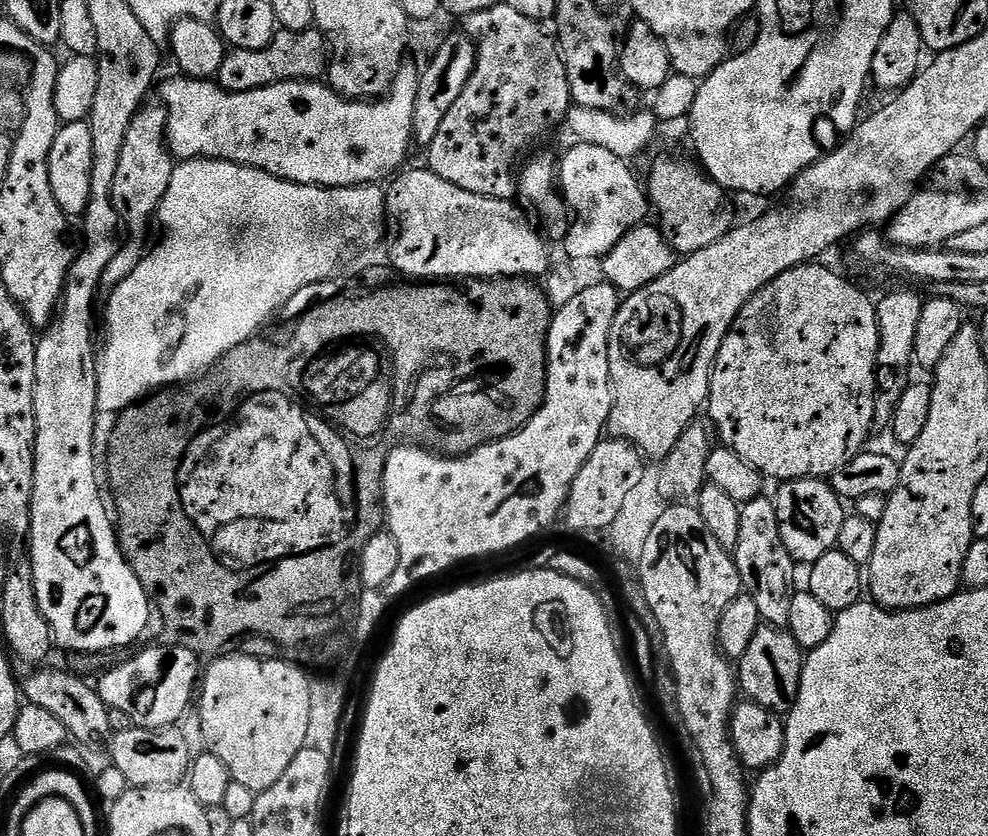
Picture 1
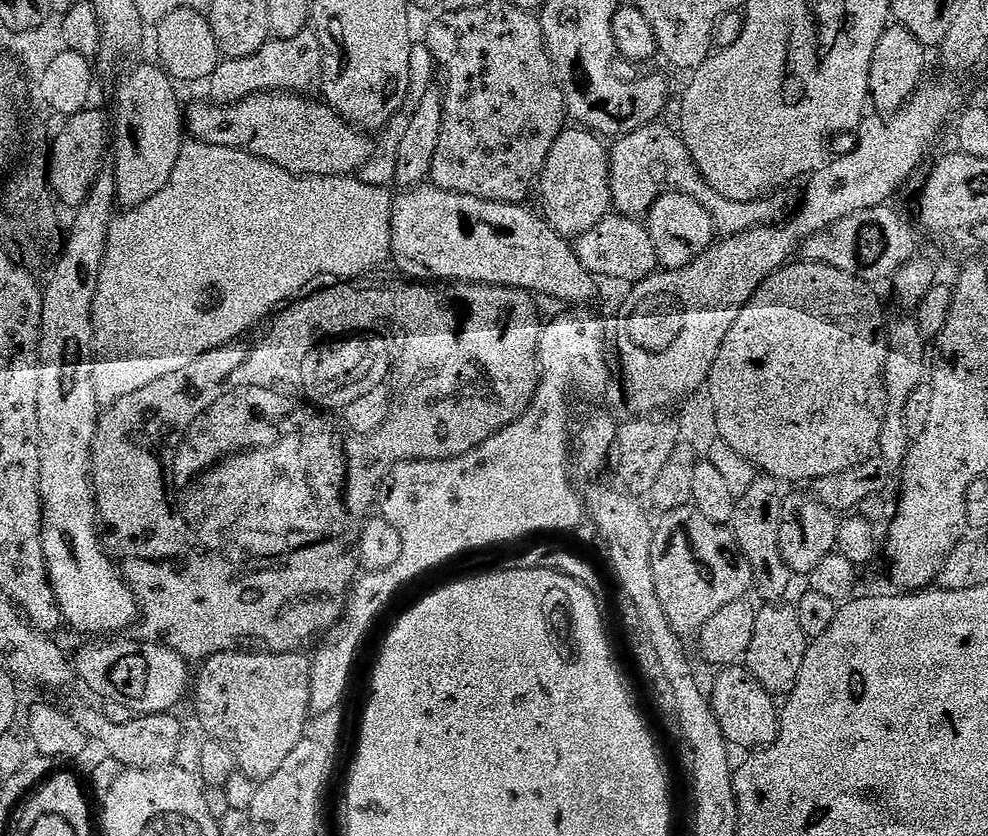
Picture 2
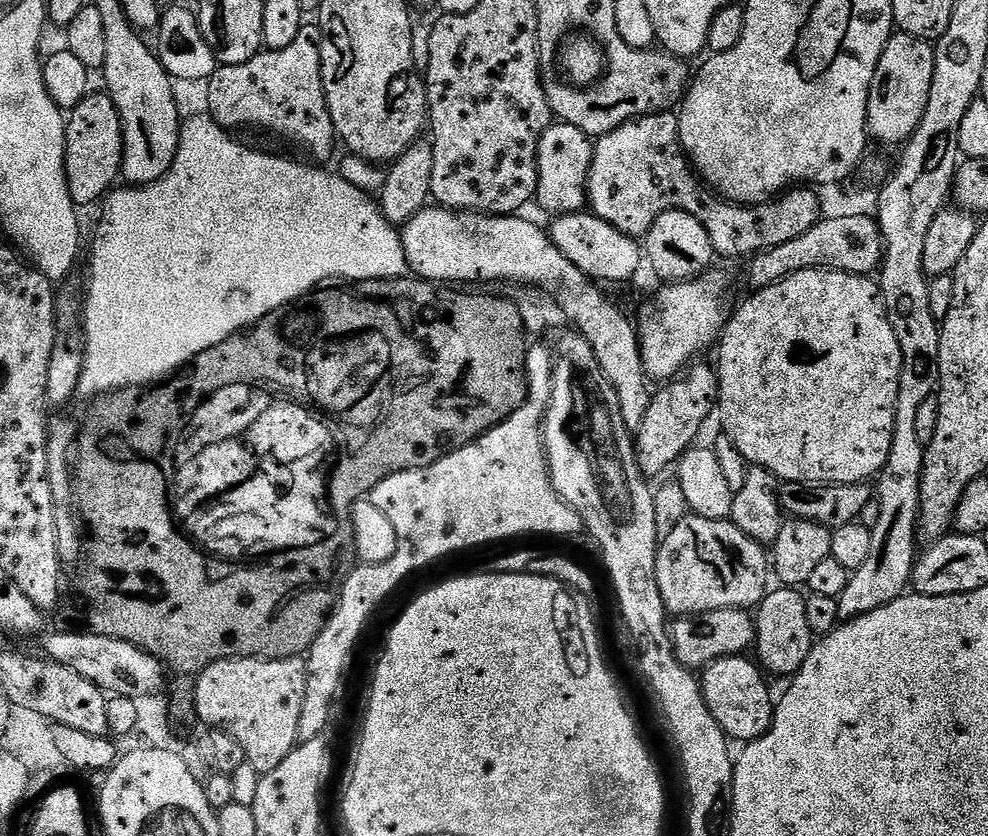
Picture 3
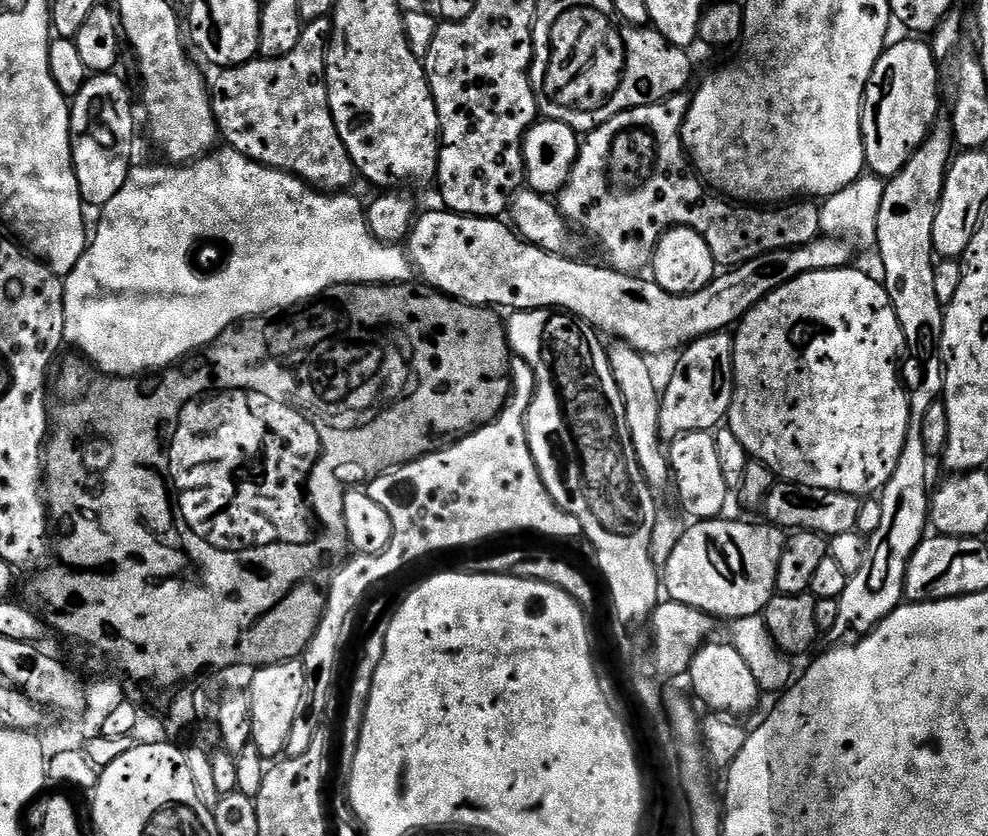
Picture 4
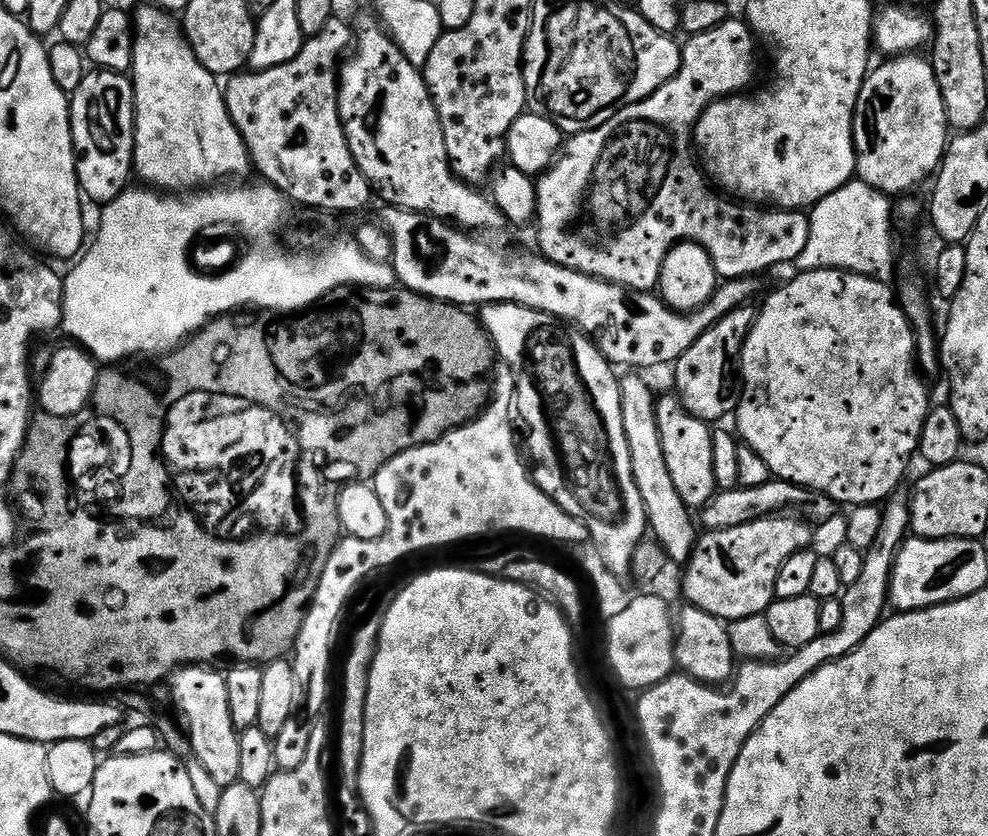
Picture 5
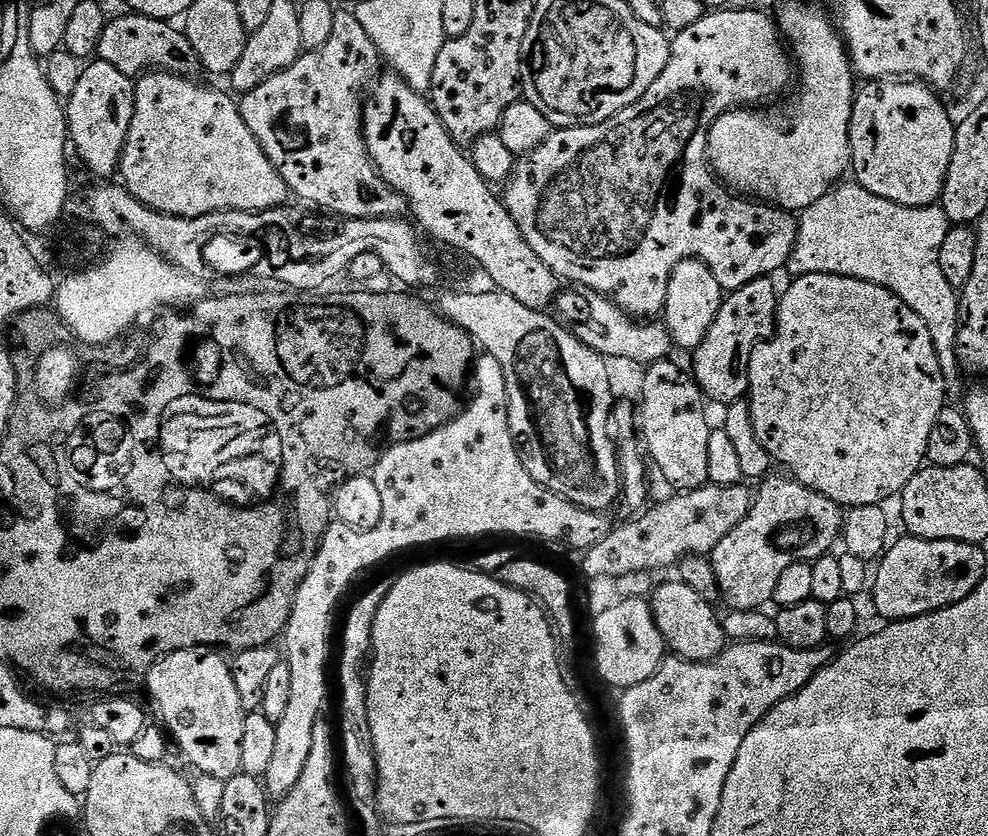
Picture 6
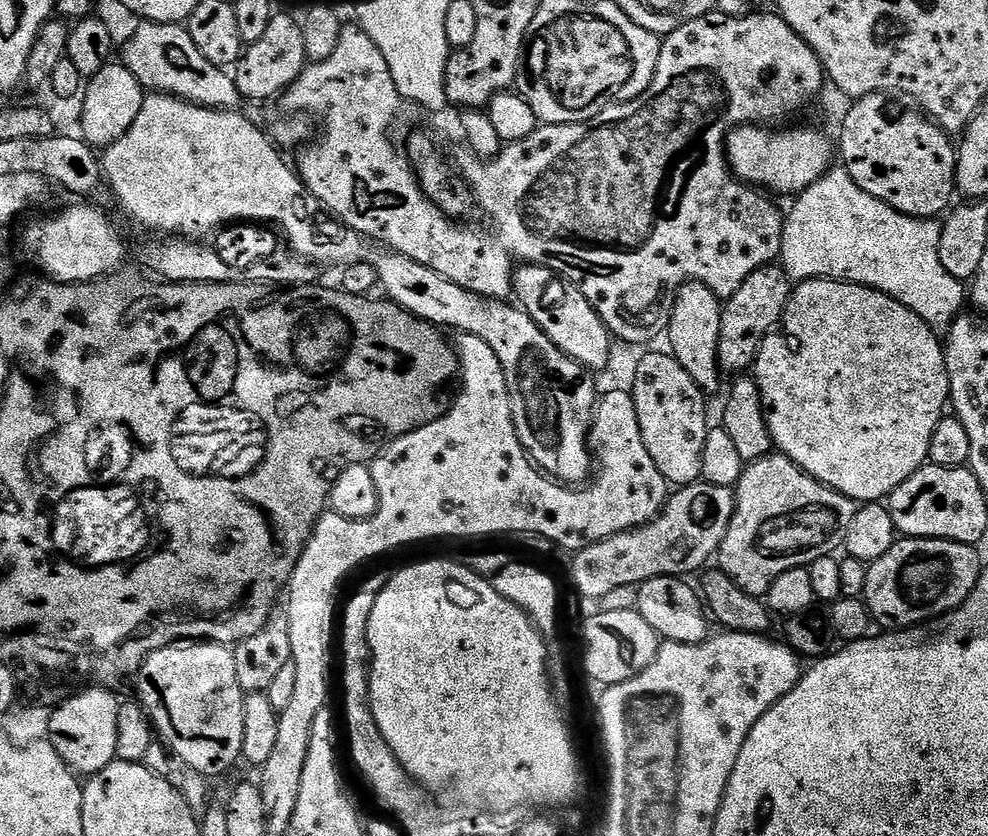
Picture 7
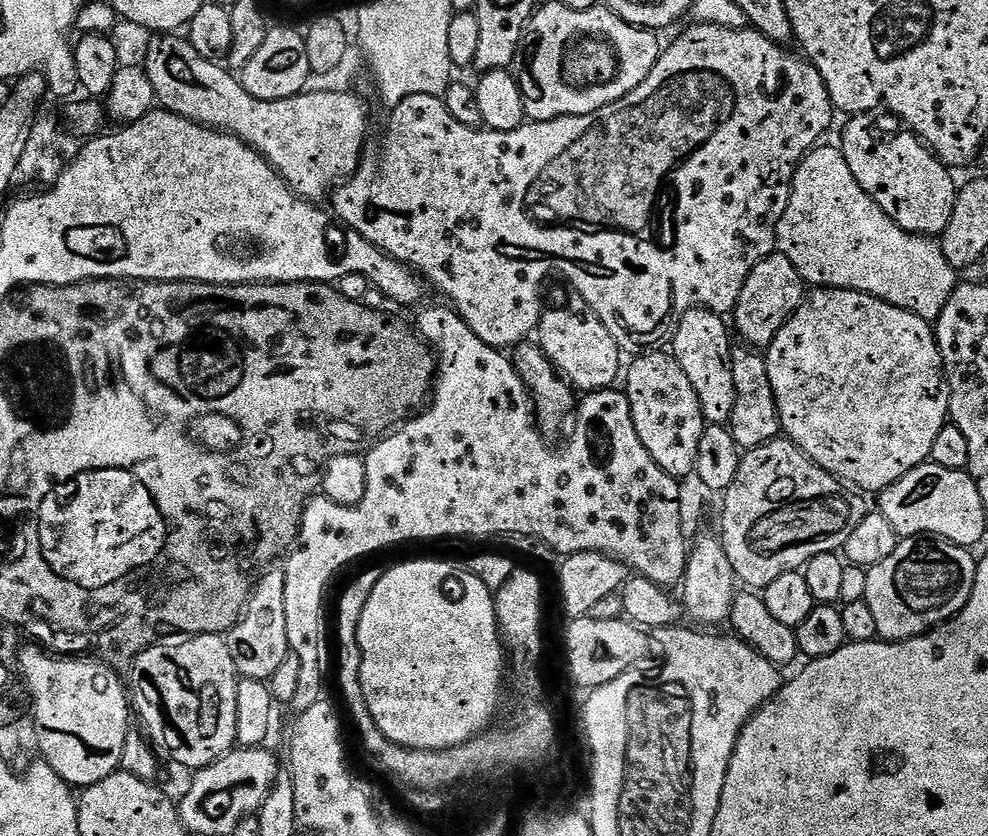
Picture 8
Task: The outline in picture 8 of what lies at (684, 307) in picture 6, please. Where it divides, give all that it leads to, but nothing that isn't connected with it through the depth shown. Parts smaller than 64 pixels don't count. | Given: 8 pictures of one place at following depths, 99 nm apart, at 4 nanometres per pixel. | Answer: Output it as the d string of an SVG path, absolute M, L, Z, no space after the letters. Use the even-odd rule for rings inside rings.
M692 308L680 319L680 325L670 340L671 355L676 357L678 366L686 370L686 378L690 378L690 386L694 386L698 394L698 402L708 424L727 425L728 419L734 414L734 343L728 337L724 320L721 313L712 312L708 308Z

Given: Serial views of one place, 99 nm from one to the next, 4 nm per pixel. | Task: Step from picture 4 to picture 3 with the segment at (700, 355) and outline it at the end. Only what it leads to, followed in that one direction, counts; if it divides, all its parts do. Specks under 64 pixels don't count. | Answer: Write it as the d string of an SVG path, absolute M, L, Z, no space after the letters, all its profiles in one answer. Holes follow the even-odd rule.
M696 362L691 365L679 378L673 378L663 385L661 392L657 391L650 402L650 410L646 410L646 418L642 422L640 431L635 433L636 461L640 463L640 471L645 477L653 478L659 472L673 467L680 455L697 443L699 427L706 421L706 416L717 411L720 399L720 377L717 369L708 364Z

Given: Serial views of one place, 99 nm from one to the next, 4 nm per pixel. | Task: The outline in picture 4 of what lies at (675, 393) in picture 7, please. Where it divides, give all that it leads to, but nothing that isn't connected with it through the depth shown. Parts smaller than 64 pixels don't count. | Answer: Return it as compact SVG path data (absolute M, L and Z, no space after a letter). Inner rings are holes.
M687 432L684 436L678 436L671 441L666 451L674 488L676 484L676 496L684 507L683 515L693 521L723 517L730 490L726 486L726 477L722 474L715 435L712 432Z

